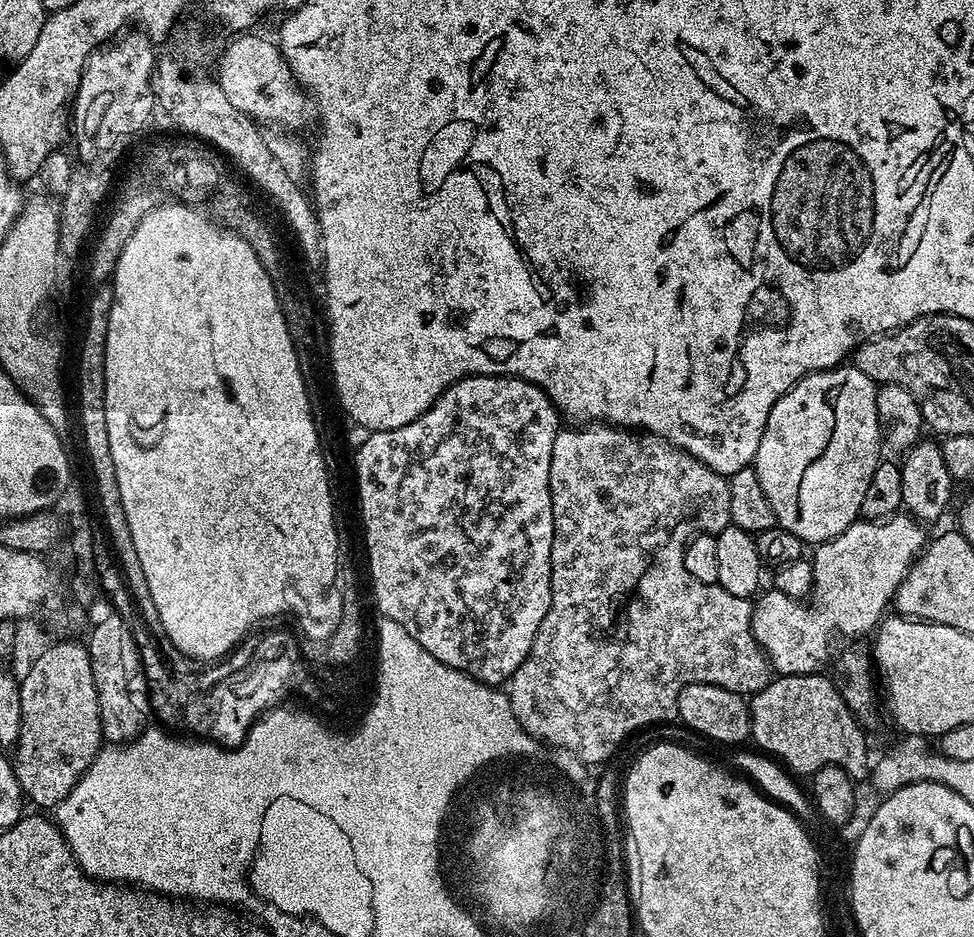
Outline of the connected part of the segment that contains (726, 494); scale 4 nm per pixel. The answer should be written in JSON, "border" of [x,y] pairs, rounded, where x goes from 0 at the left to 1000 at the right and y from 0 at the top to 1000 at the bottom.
{"border":[[[609,450],[603,455],[583,455],[572,461],[569,467],[569,480],[565,489],[565,527],[567,528],[567,547],[569,549],[569,583],[567,584],[567,641],[565,642],[565,651],[561,655],[561,660],[556,660],[556,668],[552,668],[552,677],[548,681],[548,689],[544,689],[544,698],[540,702],[540,707],[536,707],[536,711],[532,711],[532,715],[528,718],[525,726],[520,731],[520,742],[524,753],[530,763],[530,769],[534,772],[535,777],[542,782],[543,785],[551,791],[560,790],[560,795],[572,794],[579,797],[590,797],[591,804],[601,806],[605,805],[605,810],[619,810],[626,812],[629,810],[630,804],[636,794],[642,793],[646,789],[644,787],[648,781],[653,781],[656,777],[661,777],[664,773],[678,773],[681,768],[694,768],[696,764],[696,741],[705,730],[732,730],[733,732],[741,732],[751,739],[761,741],[775,741],[781,739],[787,730],[795,724],[792,709],[789,708],[789,700],[784,693],[781,692],[778,684],[772,676],[772,651],[773,641],[769,638],[758,638],[754,634],[749,634],[745,630],[741,630],[741,625],[737,622],[722,623],[717,621],[717,617],[711,617],[704,608],[702,603],[702,582],[710,575],[715,570],[734,570],[748,562],[752,559],[749,553],[749,519],[747,518],[746,508],[738,508],[733,502],[729,502],[729,497],[725,497],[717,489],[713,489],[701,478],[694,478],[688,472],[684,472],[678,465],[671,465],[668,461],[660,459],[646,459],[644,457],[633,457],[626,453],[618,453]]]}

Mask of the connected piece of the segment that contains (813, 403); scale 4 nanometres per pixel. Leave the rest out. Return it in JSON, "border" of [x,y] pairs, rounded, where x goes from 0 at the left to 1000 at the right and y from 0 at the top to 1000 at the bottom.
{"border":[[[859,391],[823,402],[806,423],[795,429],[795,438],[791,438],[782,472],[778,472],[774,498],[798,560],[811,566],[811,570],[819,570],[826,582],[855,576],[883,551],[889,519],[893,519],[893,510],[897,510],[897,502],[906,490],[906,462],[898,429],[900,415],[901,411],[885,399],[885,395]]]}

